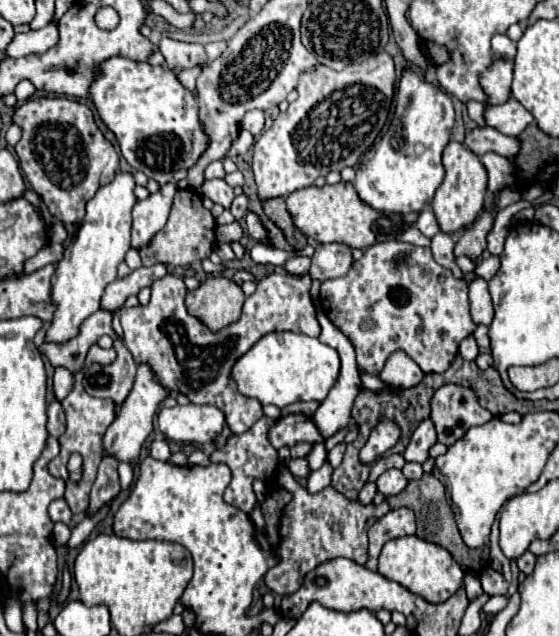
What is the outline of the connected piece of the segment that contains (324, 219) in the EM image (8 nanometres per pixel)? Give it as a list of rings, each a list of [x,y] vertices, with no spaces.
[[[351,183],[323,185],[323,187],[305,187],[291,193],[287,199],[287,209],[295,221],[295,227],[305,235],[313,237],[319,243],[345,243],[351,249],[367,249],[375,243],[385,243],[391,239],[399,239],[405,229],[415,225],[419,213],[383,213],[369,207],[359,199],[355,187]]]

